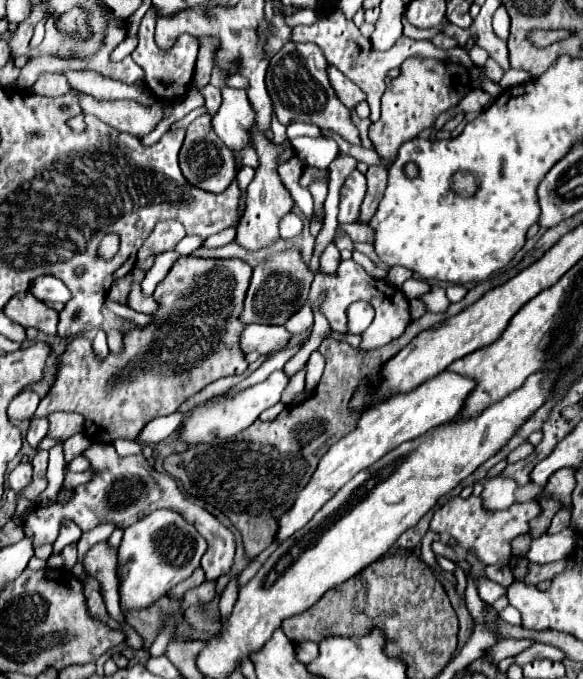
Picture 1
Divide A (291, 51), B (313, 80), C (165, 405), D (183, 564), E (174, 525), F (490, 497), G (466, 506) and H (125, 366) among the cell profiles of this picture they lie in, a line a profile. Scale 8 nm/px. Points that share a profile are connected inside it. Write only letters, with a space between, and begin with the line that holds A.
A B
C H
D E
F
G

